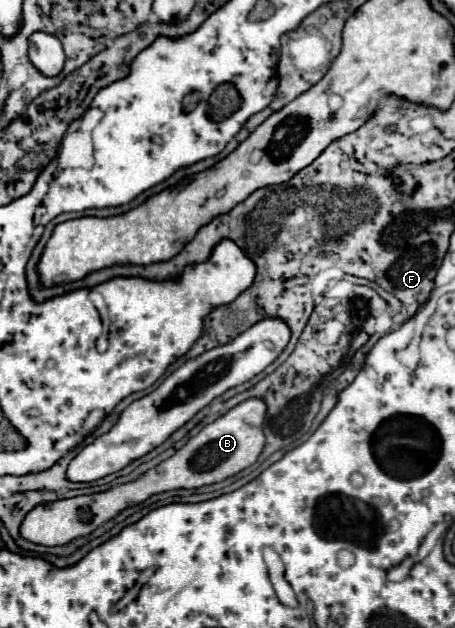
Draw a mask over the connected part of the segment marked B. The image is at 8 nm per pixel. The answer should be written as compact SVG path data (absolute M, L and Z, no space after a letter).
M252 397L232 407L226 415L218 417L206 425L198 435L190 437L182 449L178 449L170 459L162 461L154 469L146 471L142 477L130 483L110 487L102 493L78 495L70 499L60 499L54 503L42 503L34 507L22 521L20 535L32 543L40 545L66 545L72 539L92 533L96 527L118 515L122 509L146 501L150 495L172 491L172 489L194 489L210 483L218 483L238 471L250 467L264 449L264 419L266 403L260 397Z

